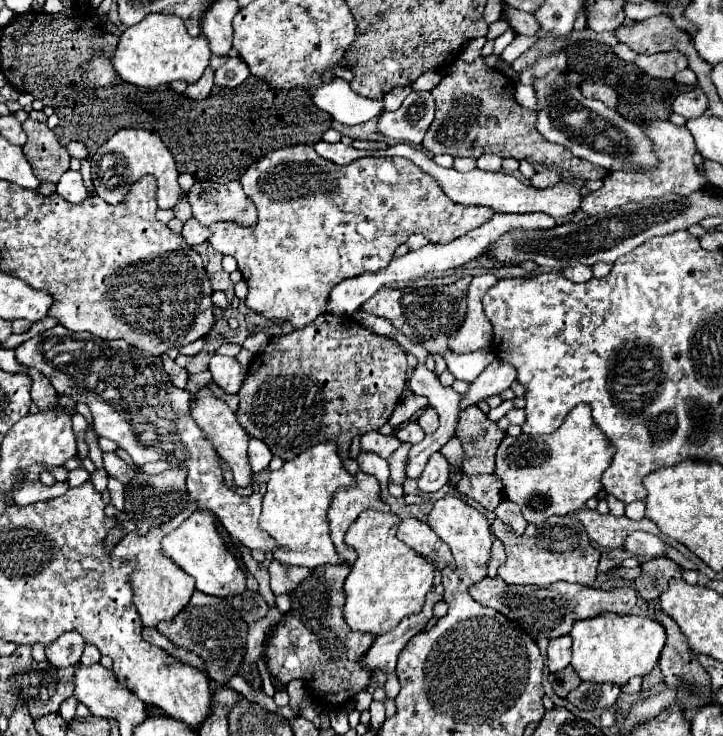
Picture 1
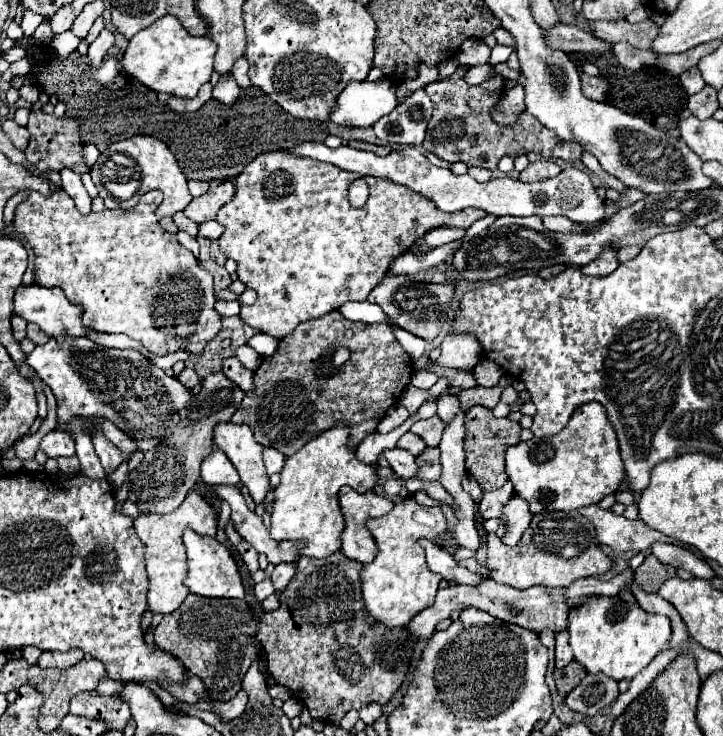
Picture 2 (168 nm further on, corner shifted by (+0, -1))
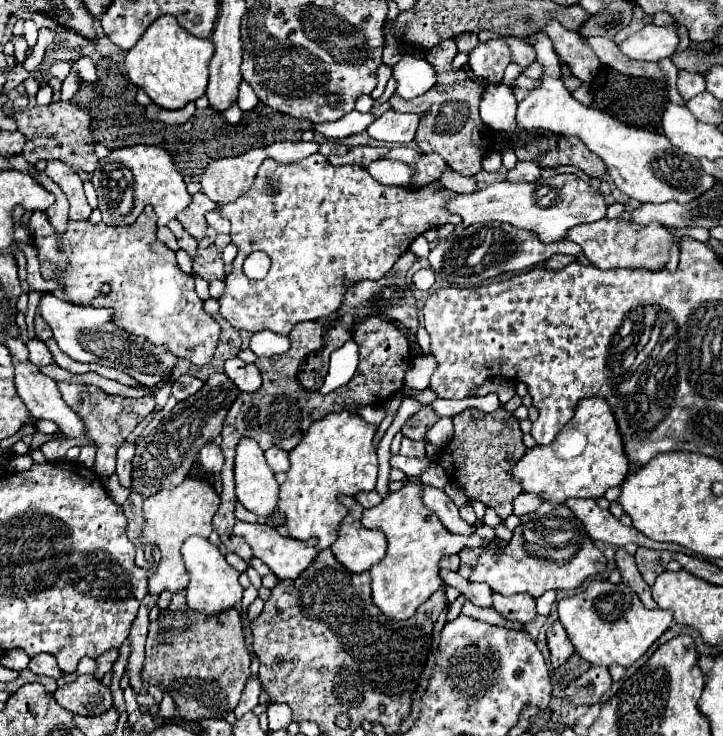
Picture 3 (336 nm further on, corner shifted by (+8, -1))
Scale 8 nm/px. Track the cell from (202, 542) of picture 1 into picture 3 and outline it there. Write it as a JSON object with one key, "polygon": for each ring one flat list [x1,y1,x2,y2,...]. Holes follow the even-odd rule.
{"polygon":[[192,536,182,546,182,560,190,576,190,582,186,586,186,600,190,608,204,610,204,614,216,614,220,610,240,604,244,592,244,588,238,582,240,574,224,560,224,556,214,544,210,544,206,538]]}

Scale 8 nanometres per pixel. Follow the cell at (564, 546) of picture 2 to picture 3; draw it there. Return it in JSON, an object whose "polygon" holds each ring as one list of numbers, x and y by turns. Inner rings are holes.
{"polygon":[[544,502,538,510,520,518,520,526,514,530,512,540,502,546,500,552,484,550,478,556,478,564,470,572,470,580,486,582,492,590,504,596,528,592,538,598,546,590,576,588,588,576,604,572,604,568,604,554,594,546,584,526,568,510,568,506,552,506,550,502]]}

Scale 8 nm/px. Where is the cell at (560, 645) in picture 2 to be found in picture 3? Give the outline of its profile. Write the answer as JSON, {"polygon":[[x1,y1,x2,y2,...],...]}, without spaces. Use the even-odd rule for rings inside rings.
{"polygon":[[554,622,548,630,546,630,546,636,548,636,548,648,550,648,550,660,552,660,552,666,558,668,562,662,566,662,566,658,574,652,574,646,572,642,568,640,564,628,560,622]]}

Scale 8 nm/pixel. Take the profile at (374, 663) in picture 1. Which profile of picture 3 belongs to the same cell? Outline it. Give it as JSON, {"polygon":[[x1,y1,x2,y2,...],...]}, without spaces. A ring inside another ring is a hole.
{"polygon":[[492,592,492,610,496,610,500,616,504,616,510,622,526,626,536,616,536,600,530,594,502,596,498,592]]}

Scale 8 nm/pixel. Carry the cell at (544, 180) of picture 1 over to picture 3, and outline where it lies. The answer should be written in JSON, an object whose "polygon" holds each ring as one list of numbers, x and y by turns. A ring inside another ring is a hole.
{"polygon":[[518,162,512,170,508,170,506,180,512,182,536,182,540,178,540,164,538,162]]}

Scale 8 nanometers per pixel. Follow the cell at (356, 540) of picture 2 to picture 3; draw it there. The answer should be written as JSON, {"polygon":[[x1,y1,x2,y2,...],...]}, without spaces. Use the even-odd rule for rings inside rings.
{"polygon":[[338,496,338,502,348,508,348,516,340,528,338,540,332,544,332,552,350,572,366,572,384,558,386,538,380,530,360,526,364,508,352,496]]}

